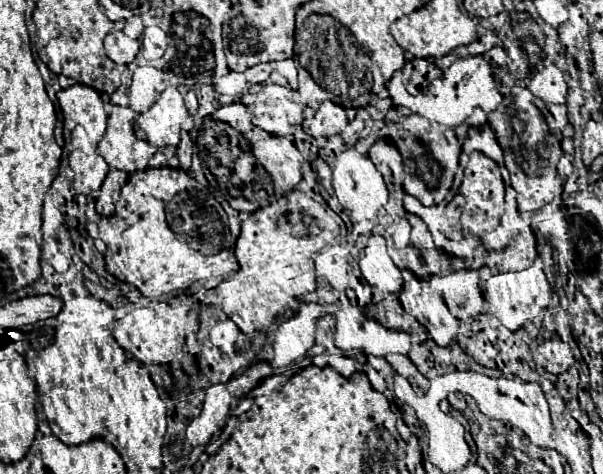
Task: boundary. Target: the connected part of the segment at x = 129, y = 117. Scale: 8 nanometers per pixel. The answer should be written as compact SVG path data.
M112 106L108 118L108 130L100 142L100 154L112 168L134 172L146 168L156 152L150 142L136 140L136 112L128 106Z

